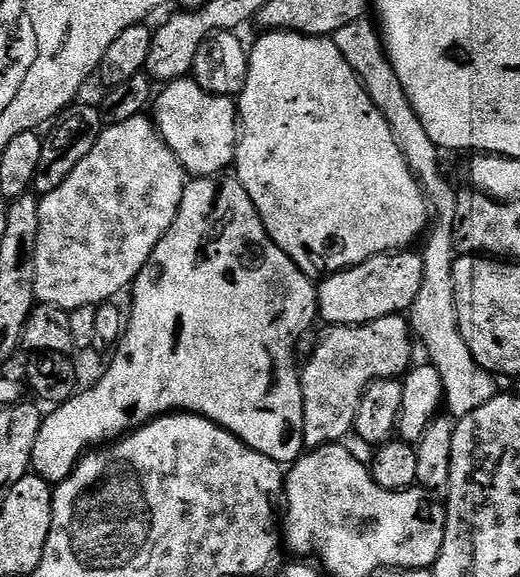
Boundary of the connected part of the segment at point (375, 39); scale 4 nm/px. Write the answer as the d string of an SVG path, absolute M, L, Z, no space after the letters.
M367 18L342 27L333 34L332 40L341 51L343 58L350 64L356 77L363 83L364 90L371 101L390 123L390 131L394 135L394 143L402 151L410 171L420 183L420 190L428 202L430 214L430 232L423 242L422 287L418 287L418 295L414 295L414 303L410 310L410 328L415 340L424 344L428 352L427 360L442 375L444 388L444 405L453 418L459 419L470 415L470 411L478 411L482 403L490 403L490 399L498 392L497 378L484 369L470 355L470 347L466 347L466 339L462 339L458 327L458 315L454 303L454 262L458 256L456 244L452 238L454 231L454 211L456 210L457 190L440 174L441 150L430 139L426 127L422 127L422 119L418 119L418 111L409 103L405 89L398 80L398 75L389 62L383 38L377 26Z

